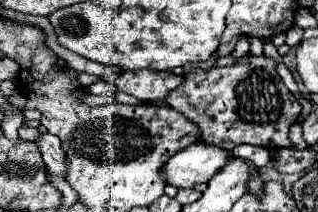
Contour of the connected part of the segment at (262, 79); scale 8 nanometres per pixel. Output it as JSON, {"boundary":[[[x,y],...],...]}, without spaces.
{"boundary":[[[244,55],[234,65],[212,67],[210,71],[192,69],[184,83],[170,91],[166,103],[186,115],[202,129],[202,141],[232,151],[236,145],[250,143],[258,147],[292,147],[288,139],[290,125],[298,119],[302,107],[286,89],[276,73],[276,61],[266,55]]]}

